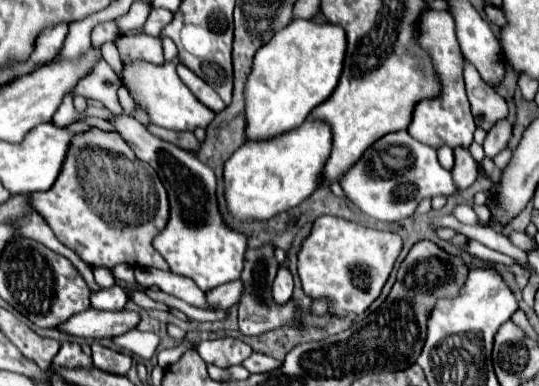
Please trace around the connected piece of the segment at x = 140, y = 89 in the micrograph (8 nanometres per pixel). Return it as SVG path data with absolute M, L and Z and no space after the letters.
M146 60L122 62L120 80L122 80L122 86L130 92L132 100L148 114L152 124L158 124L158 126L170 128L170 130L194 130L196 126L204 128L214 118L214 112L210 108L206 108L188 90L188 86L178 78L174 62L164 62L160 66L146 62Z

